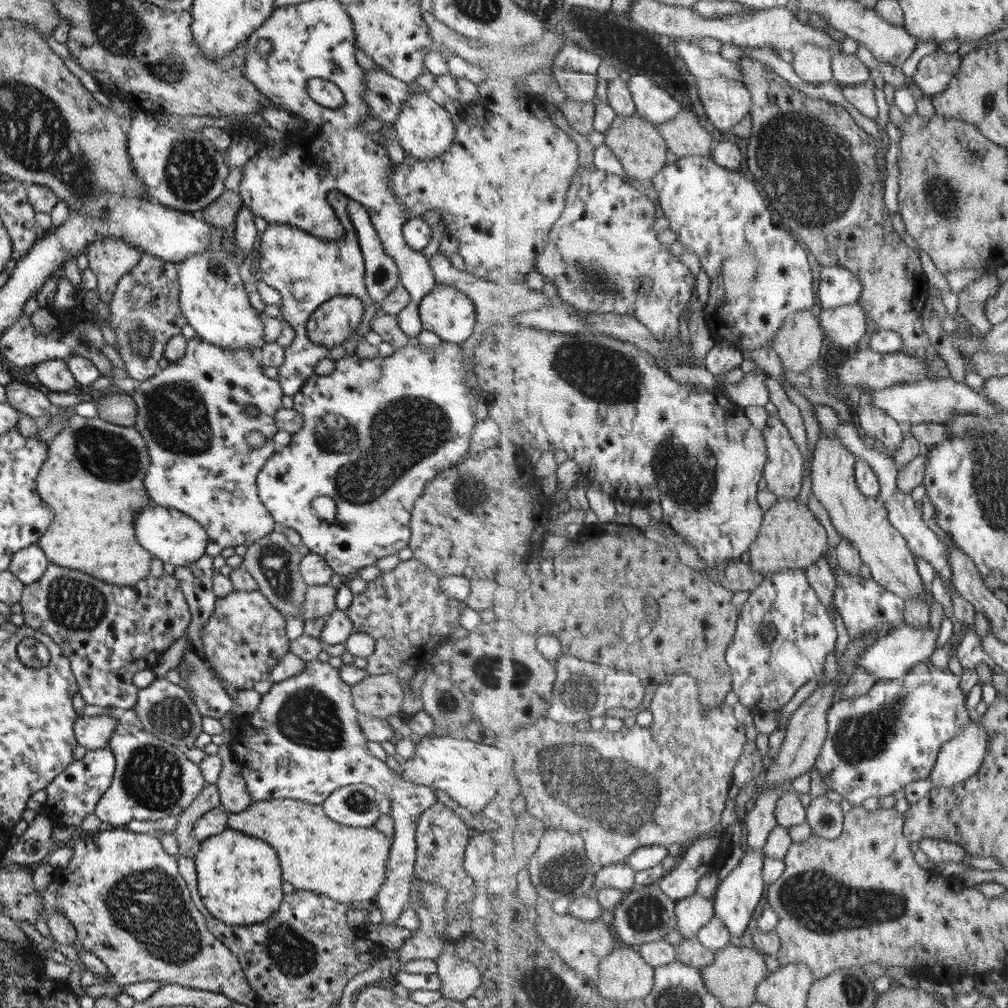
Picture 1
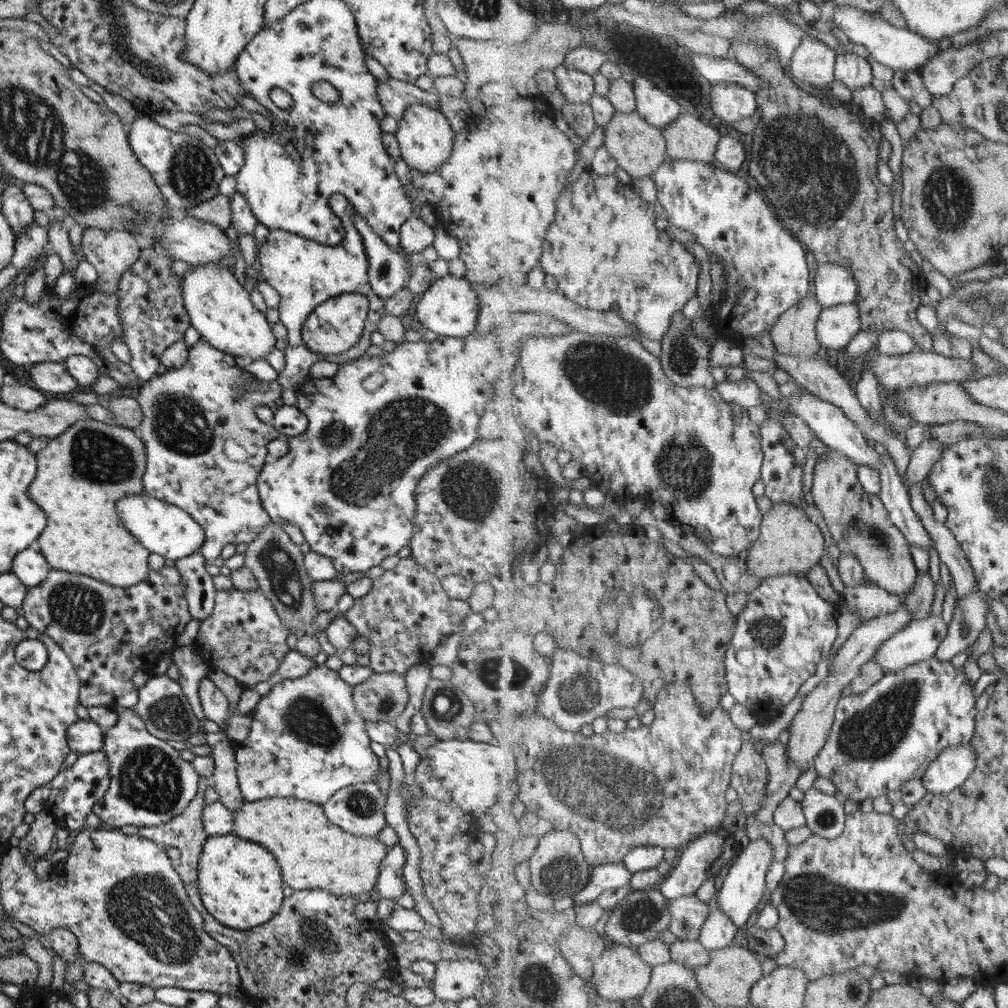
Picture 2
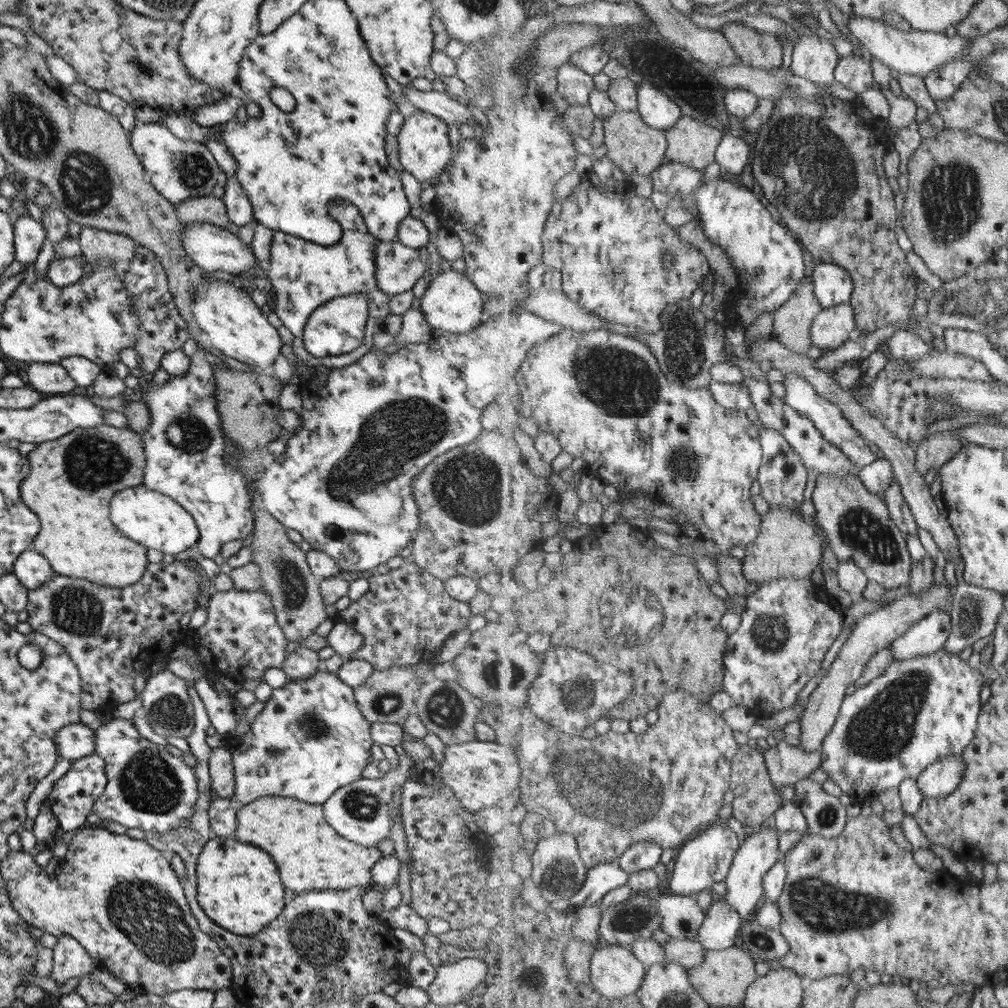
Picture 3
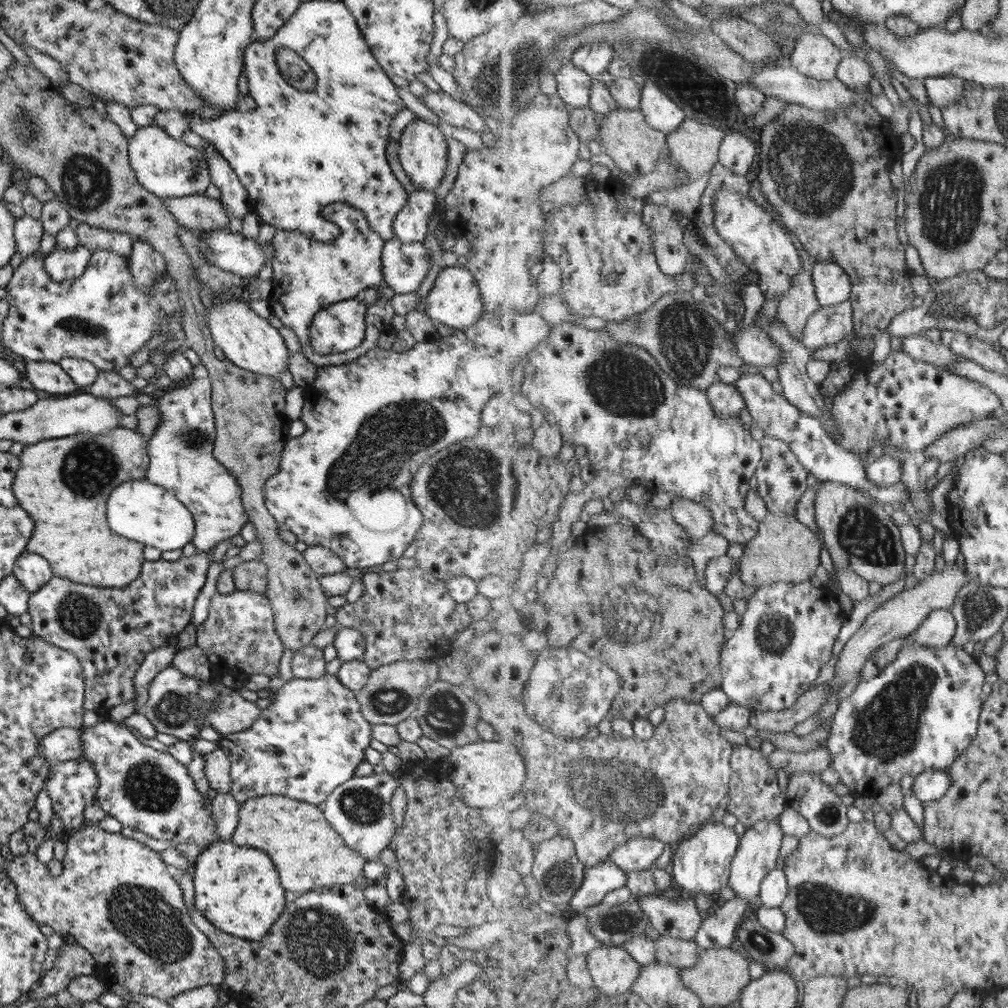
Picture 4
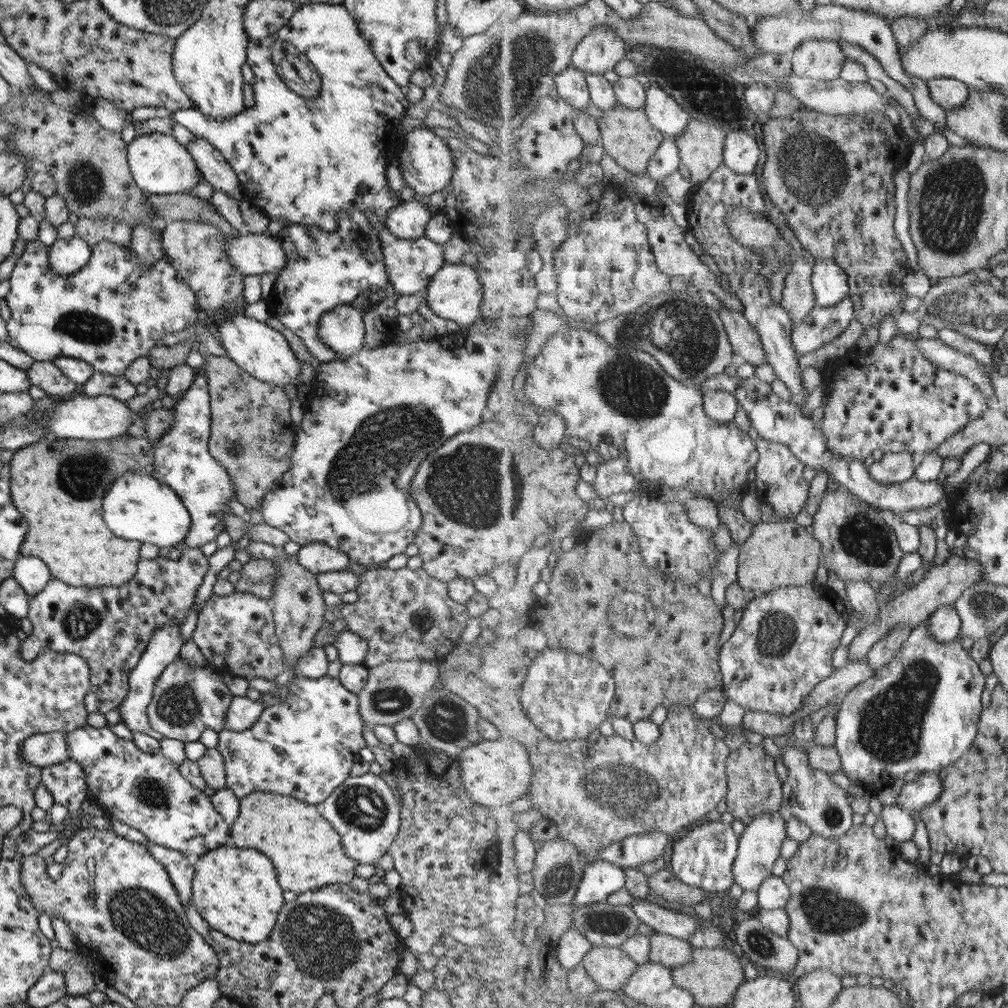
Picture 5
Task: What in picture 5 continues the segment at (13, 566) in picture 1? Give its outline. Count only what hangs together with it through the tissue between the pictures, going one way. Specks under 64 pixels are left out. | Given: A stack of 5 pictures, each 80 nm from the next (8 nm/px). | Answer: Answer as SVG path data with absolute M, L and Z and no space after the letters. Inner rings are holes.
M23 555L17 557L12 577L24 590L24 593L28 594L29 598L35 596L52 578L47 572L47 566L39 558Z

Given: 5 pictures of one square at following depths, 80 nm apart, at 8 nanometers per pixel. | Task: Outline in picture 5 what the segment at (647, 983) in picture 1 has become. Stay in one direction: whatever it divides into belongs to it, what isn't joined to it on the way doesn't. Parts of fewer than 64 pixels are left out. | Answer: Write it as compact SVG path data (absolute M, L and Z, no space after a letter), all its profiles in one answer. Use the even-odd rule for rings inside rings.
M604 945L591 949L584 956L583 965L599 989L620 994L639 964L623 948Z

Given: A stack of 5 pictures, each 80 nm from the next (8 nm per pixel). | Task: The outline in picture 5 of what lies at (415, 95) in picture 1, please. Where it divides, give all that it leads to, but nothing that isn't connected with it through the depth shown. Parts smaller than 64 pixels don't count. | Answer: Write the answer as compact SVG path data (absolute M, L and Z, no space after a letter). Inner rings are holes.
M415 127L404 134L405 143L399 152L399 168L402 180L413 190L415 196L428 198L430 194L444 191L452 178L452 156L443 138L428 129Z

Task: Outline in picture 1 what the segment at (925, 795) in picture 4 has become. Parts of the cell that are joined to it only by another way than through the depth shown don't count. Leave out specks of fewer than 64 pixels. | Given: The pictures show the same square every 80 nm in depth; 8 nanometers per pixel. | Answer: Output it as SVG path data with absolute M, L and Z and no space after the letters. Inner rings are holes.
M979 718L965 725L965 729L945 744L938 754L935 768L930 774L934 786L949 789L971 778L981 768L988 746L989 735L979 723Z

